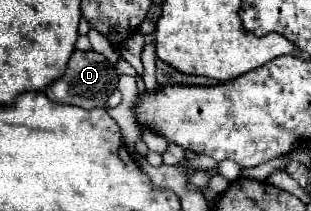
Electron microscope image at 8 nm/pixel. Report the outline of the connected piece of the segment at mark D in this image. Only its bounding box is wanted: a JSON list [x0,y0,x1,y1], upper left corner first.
[45,50,117,110]

